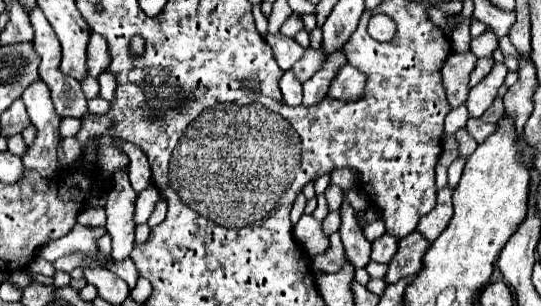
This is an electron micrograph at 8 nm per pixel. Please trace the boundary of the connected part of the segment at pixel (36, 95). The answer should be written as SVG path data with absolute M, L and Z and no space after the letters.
M33 81L23 91L21 99L27 107L31 123L37 129L37 137L33 145L29 145L21 157L23 165L27 169L39 171L43 177L57 177L57 173L61 173L61 163L57 159L57 145L61 141L57 133L57 125L61 117L57 117L53 109L49 89L43 81Z

